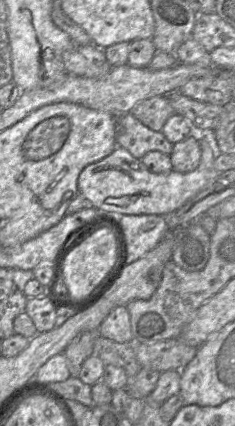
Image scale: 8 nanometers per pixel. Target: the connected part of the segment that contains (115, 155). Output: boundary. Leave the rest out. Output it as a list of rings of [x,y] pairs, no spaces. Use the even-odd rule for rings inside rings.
[[[199,132],[201,161],[197,169],[188,173],[170,171],[153,173],[121,146],[100,161],[87,165],[78,177],[78,190],[97,210],[110,214],[166,216],[181,208],[200,191],[214,184],[219,176],[213,164],[219,152],[213,132]]]

